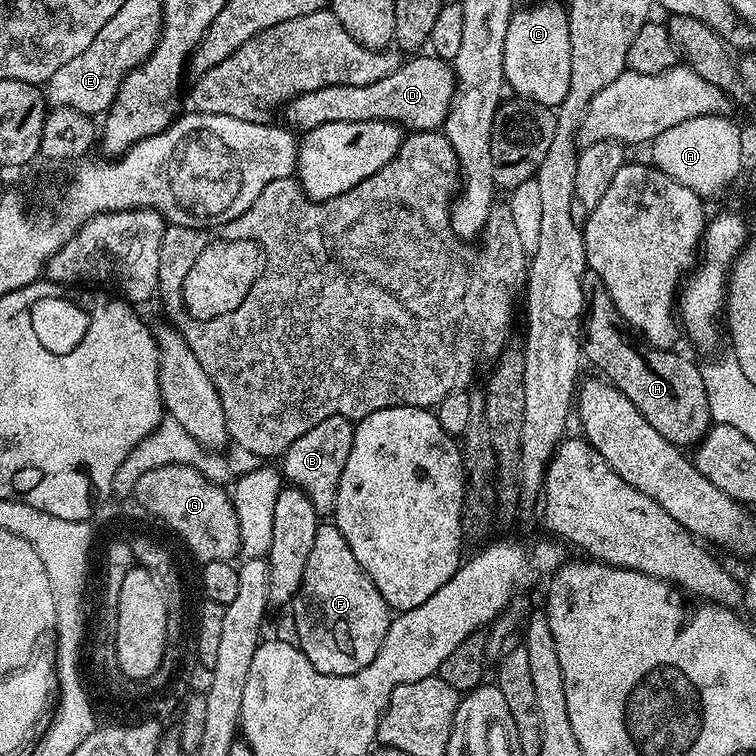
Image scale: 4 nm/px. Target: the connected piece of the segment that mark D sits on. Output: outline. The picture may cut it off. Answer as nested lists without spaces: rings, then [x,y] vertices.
[[[424,54],[405,59],[399,68],[386,74],[386,78],[378,78],[378,82],[370,82],[370,86],[326,86],[322,90],[310,90],[297,96],[283,113],[283,123],[292,130],[300,128],[301,133],[326,122],[367,120],[388,120],[413,132],[443,129],[452,96],[456,93],[456,73],[449,61],[431,54],[420,55]]]

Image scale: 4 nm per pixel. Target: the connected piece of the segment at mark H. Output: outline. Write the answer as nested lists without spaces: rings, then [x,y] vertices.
[[[585,271],[582,290],[586,309],[582,317],[582,350],[587,359],[589,356],[604,370],[608,375],[605,377],[640,411],[642,418],[662,434],[662,438],[677,446],[699,444],[714,423],[701,365],[687,360],[672,348],[649,348],[642,346],[639,339],[631,340],[629,329],[598,274]]]

